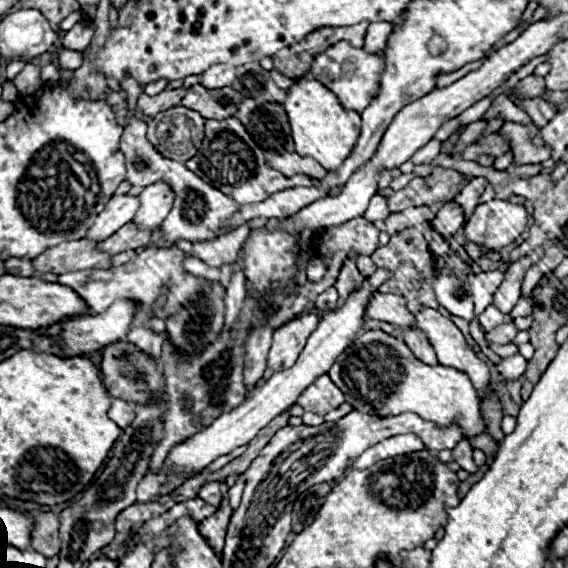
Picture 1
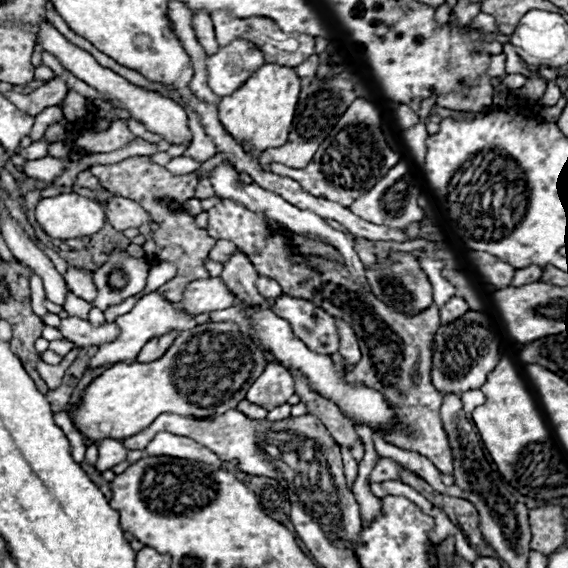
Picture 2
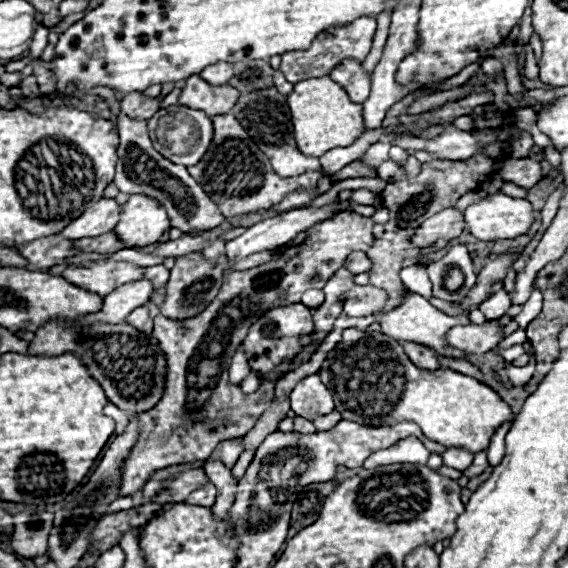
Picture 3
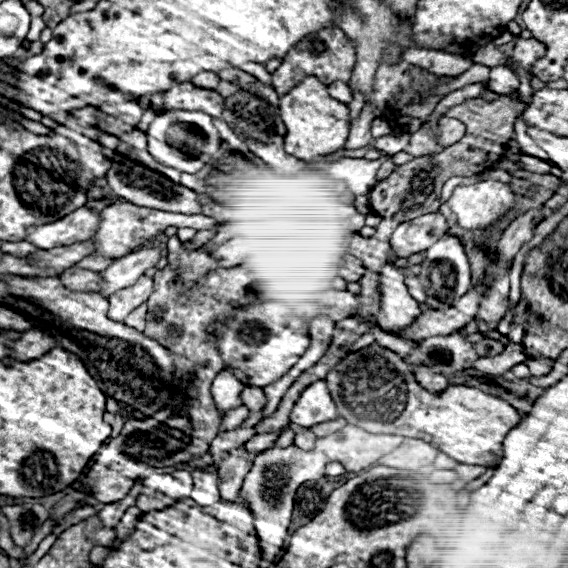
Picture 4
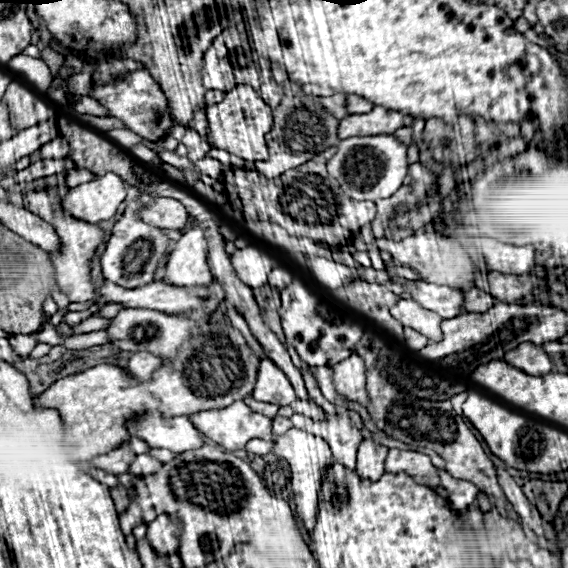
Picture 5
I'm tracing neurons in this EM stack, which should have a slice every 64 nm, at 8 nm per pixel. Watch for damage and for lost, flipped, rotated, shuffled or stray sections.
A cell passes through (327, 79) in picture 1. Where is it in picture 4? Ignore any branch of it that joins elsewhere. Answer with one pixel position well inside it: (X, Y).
(340, 90)

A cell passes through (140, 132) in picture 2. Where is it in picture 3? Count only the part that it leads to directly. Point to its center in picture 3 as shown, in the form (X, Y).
(405, 142)

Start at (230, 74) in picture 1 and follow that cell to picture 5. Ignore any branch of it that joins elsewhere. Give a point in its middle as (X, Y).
(357, 106)

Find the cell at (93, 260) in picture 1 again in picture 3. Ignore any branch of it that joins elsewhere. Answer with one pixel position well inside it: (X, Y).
(46, 252)

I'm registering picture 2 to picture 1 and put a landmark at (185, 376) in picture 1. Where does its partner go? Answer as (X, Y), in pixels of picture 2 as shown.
(416, 348)

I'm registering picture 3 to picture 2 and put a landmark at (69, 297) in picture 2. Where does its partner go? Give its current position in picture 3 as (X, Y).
(502, 300)

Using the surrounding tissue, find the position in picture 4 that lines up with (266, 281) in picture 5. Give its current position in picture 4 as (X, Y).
(316, 315)

